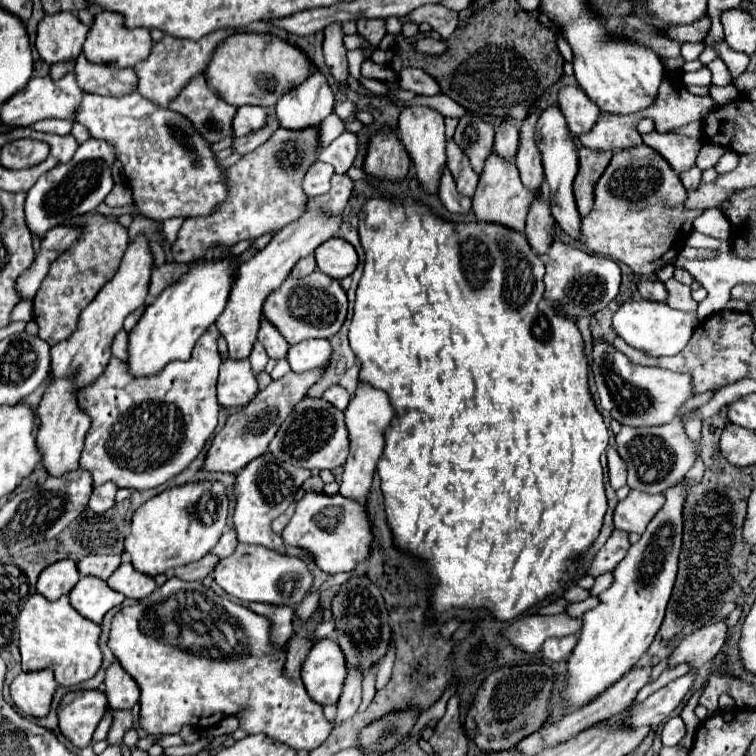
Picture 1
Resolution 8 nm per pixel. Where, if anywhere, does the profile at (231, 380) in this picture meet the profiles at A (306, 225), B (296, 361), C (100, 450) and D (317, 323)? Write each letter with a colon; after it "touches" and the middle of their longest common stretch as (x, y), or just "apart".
A: touches (237, 359)
B: apart
C: touches (216, 385)
D: apart

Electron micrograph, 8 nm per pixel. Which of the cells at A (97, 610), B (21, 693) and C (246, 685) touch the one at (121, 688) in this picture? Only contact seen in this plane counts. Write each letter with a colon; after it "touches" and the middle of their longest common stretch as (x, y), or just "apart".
A: apart
B: apart
C: touches (130, 676)

